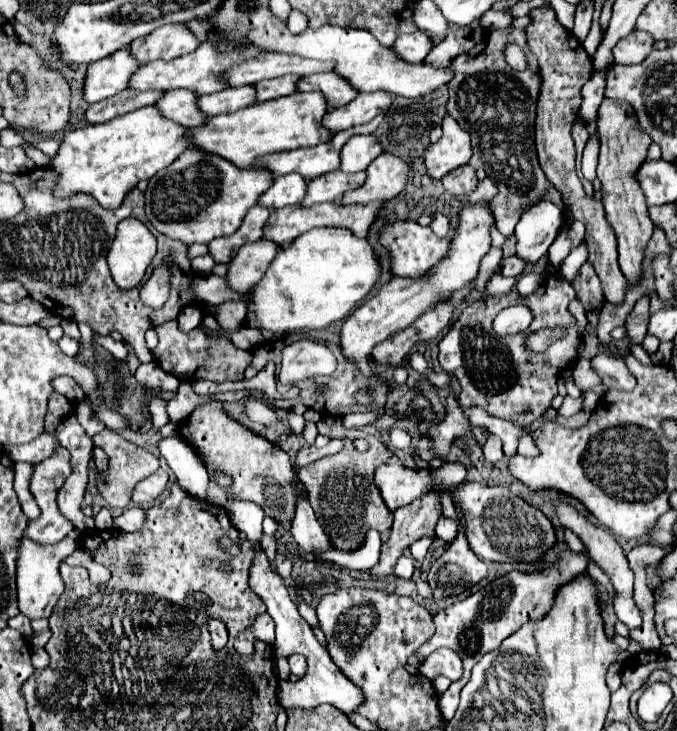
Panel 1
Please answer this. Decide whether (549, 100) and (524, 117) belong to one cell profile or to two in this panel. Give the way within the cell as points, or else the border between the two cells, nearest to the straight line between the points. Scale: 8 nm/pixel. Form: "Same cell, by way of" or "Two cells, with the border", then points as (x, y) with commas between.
Two cells, with the border (536, 58), (539, 64), (542, 83), (539, 102), (537, 103), (535, 145), (537, 157), (545, 177), (558, 190)

